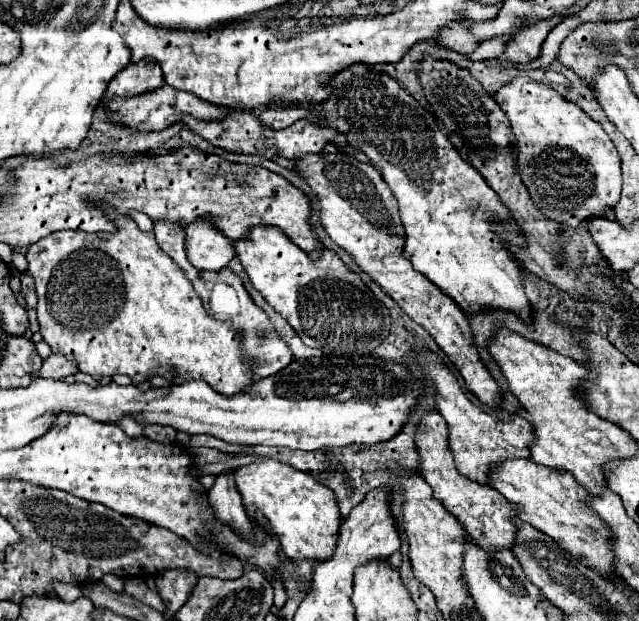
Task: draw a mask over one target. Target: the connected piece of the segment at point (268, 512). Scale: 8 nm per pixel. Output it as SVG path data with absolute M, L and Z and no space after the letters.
M256 457L254 463L238 467L232 475L248 517L256 519L256 511L264 515L266 533L280 541L286 557L326 559L334 553L342 517L336 497L328 487L318 483L312 475L298 471L274 457Z

